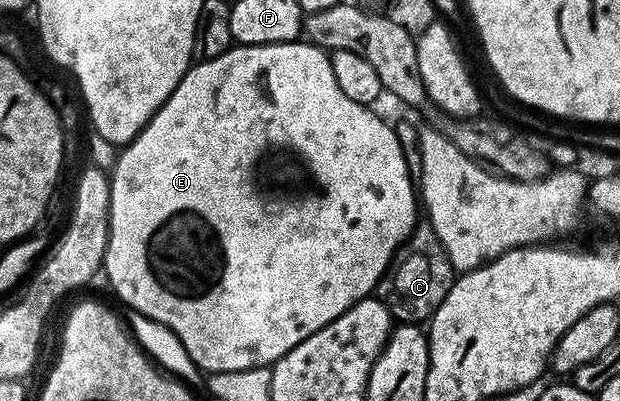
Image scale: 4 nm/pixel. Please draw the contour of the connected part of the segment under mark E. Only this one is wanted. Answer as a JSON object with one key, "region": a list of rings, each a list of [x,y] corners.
{"region":[[[311,41],[250,45],[249,47],[234,45],[230,50],[218,57],[193,62],[187,73],[182,77],[178,89],[174,89],[174,93],[170,93],[170,97],[164,102],[162,109],[158,109],[158,113],[154,113],[154,117],[150,122],[140,130],[138,137],[134,137],[134,141],[130,141],[117,154],[116,164],[110,171],[110,233],[108,234],[108,244],[104,254],[103,278],[108,278],[113,293],[125,303],[124,307],[127,310],[145,314],[151,321],[166,325],[166,329],[173,330],[178,340],[182,341],[182,345],[186,347],[186,351],[189,353],[191,360],[194,361],[194,365],[200,367],[202,372],[213,375],[214,373],[234,373],[238,369],[271,367],[286,353],[290,353],[290,349],[294,349],[294,345],[302,345],[302,341],[306,341],[306,337],[310,337],[310,333],[318,333],[318,329],[322,329],[322,325],[330,325],[330,321],[342,317],[342,313],[346,313],[346,309],[350,309],[358,301],[369,298],[375,292],[381,279],[383,279],[388,266],[392,264],[392,258],[396,255],[396,250],[404,244],[404,240],[408,238],[408,234],[411,233],[413,227],[417,226],[418,191],[414,186],[413,172],[410,170],[406,157],[402,153],[402,145],[398,145],[396,128],[391,122],[388,124],[382,116],[375,115],[372,110],[371,106],[358,101],[350,101],[350,97],[346,97],[346,93],[342,93],[342,88],[338,86],[338,81],[334,77],[329,52],[325,51],[323,47],[316,46]]]}

